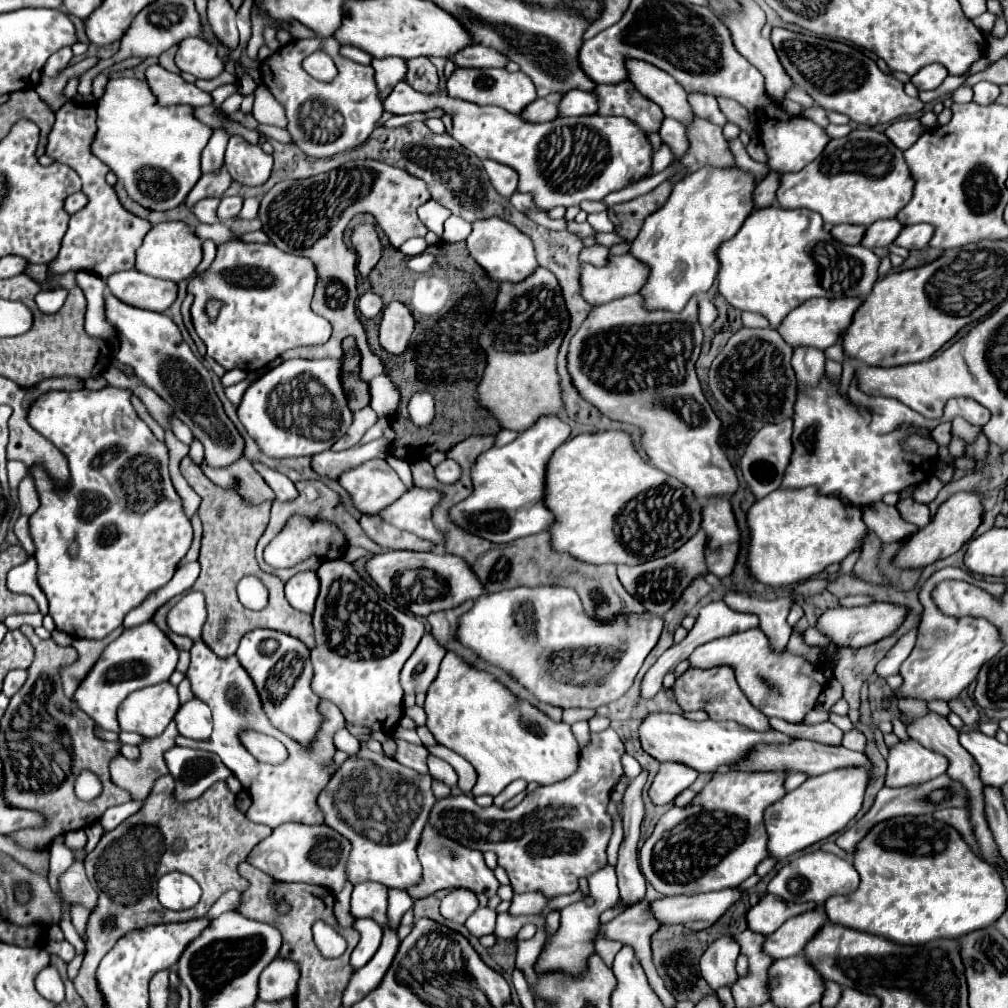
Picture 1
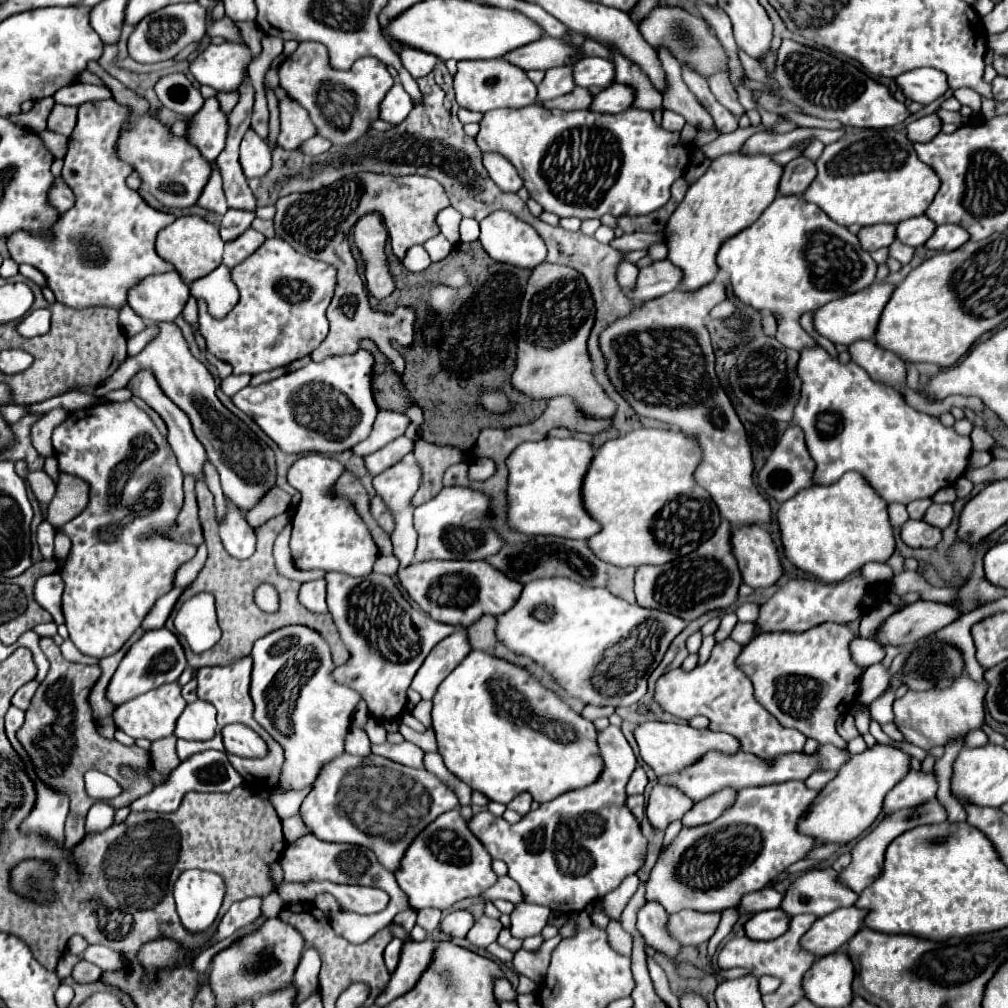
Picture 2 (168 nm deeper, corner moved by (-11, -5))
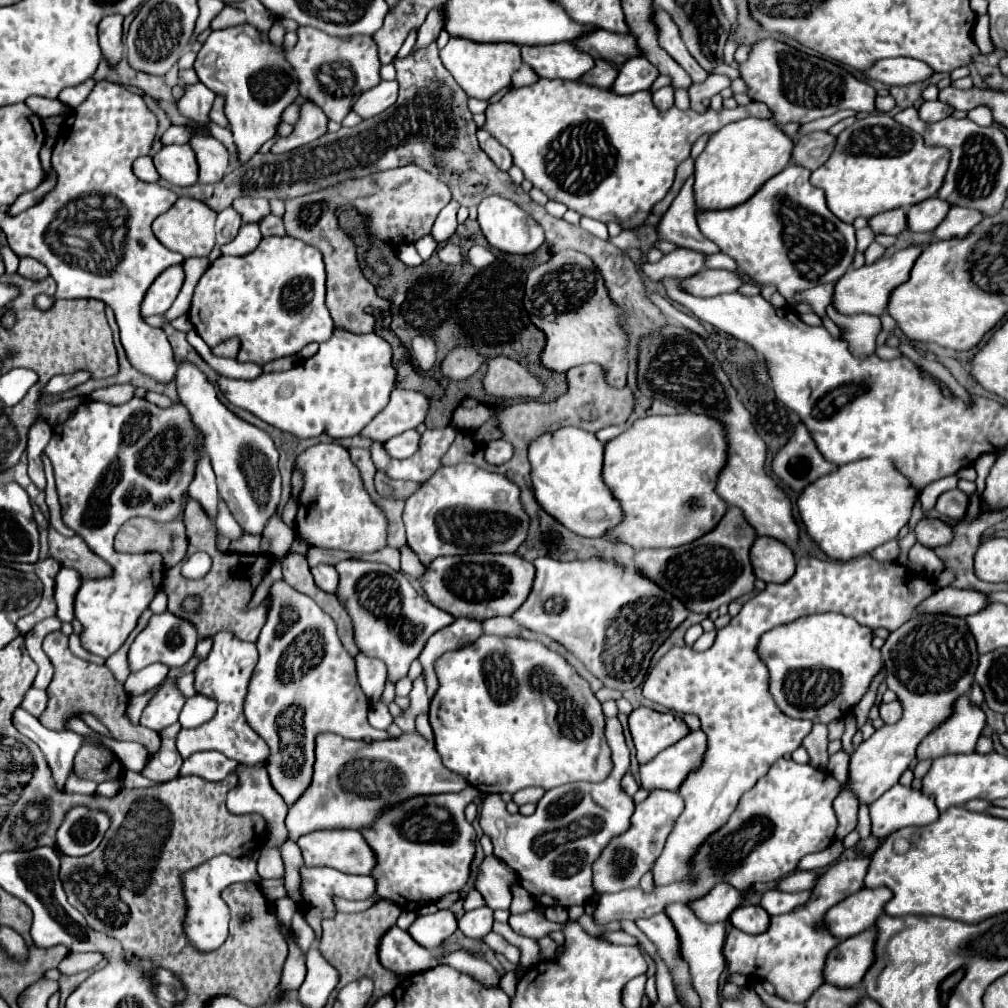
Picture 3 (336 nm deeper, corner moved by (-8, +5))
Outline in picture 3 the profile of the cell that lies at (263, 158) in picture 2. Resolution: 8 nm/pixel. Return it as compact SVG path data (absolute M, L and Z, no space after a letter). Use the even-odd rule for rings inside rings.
M249 23L211 31L197 53L195 71L199 81L215 95L225 97L225 117L239 149L239 159L231 161L231 169L249 161L265 141L277 135L281 113L299 97L297 79L291 75L293 67L285 53L283 45L273 45L265 33Z

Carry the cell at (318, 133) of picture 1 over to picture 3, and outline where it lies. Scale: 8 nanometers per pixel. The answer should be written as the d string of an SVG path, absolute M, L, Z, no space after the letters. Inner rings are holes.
M299 27L297 29L299 41L287 53L289 63L295 69L299 79L299 91L303 97L313 101L317 107L323 109L327 119L341 123L343 117L351 111L353 101L367 89L375 87L379 77L379 57L377 45L371 37L329 37L325 31L315 27Z

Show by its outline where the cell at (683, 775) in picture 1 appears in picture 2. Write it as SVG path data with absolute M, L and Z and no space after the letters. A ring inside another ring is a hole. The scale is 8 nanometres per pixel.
M658 783L650 793L646 815L656 829L666 829L674 819L682 819L692 805L692 799L688 799L688 795L684 795L680 789Z

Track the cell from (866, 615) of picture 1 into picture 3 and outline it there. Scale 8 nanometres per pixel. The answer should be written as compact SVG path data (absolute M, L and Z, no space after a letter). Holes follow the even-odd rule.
M945 587L925 599L919 605L917 613L949 613L955 617L967 617L979 613L981 609L985 609L985 605L989 605L989 597L985 593L973 589Z

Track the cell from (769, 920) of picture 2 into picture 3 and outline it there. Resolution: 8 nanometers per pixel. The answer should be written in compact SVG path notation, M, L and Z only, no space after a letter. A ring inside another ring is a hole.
M741 905L729 915L729 921L735 929L751 933L751 935L761 933L769 927L769 915L759 905Z

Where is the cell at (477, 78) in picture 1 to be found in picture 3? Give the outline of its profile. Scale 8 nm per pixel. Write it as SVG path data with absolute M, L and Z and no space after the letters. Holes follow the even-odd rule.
M451 37L447 45L441 49L441 59L445 67L453 73L457 83L465 89L469 97L477 97L487 101L497 91L505 89L511 81L511 75L521 67L519 45L497 43L497 45L477 45L475 41L465 41L463 37Z

